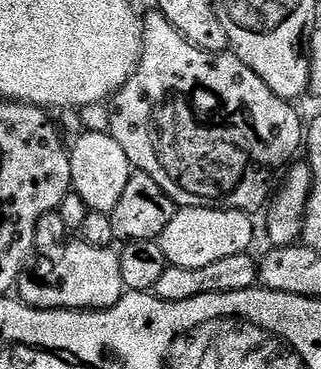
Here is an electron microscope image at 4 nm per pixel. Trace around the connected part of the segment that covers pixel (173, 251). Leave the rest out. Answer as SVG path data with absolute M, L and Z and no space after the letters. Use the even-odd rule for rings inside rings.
M179 208L177 215L164 227L158 236L158 245L164 251L167 265L176 267L205 267L207 263L217 263L219 259L228 259L232 255L251 252L254 241L254 220L249 213L239 209L184 209Z

